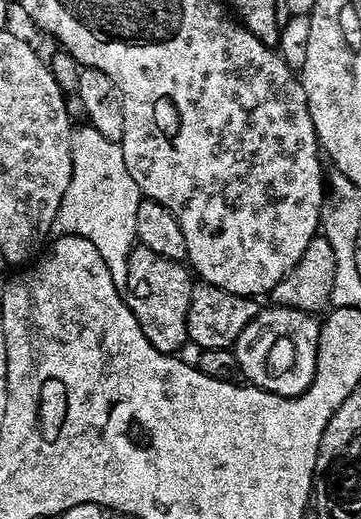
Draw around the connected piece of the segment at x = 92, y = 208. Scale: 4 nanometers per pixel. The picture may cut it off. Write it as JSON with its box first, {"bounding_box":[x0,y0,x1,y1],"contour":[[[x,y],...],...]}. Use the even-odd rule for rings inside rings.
{"bounding_box":[60,124,144,290],"contour":[[[89,124],[72,133],[72,159],[74,174],[68,183],[68,195],[64,195],[60,229],[65,236],[88,239],[108,263],[112,279],[120,290],[128,289],[128,263],[132,251],[138,245],[136,215],[144,200],[136,179],[128,175],[128,163],[124,163],[124,151],[119,142],[104,139],[100,131]]]}

